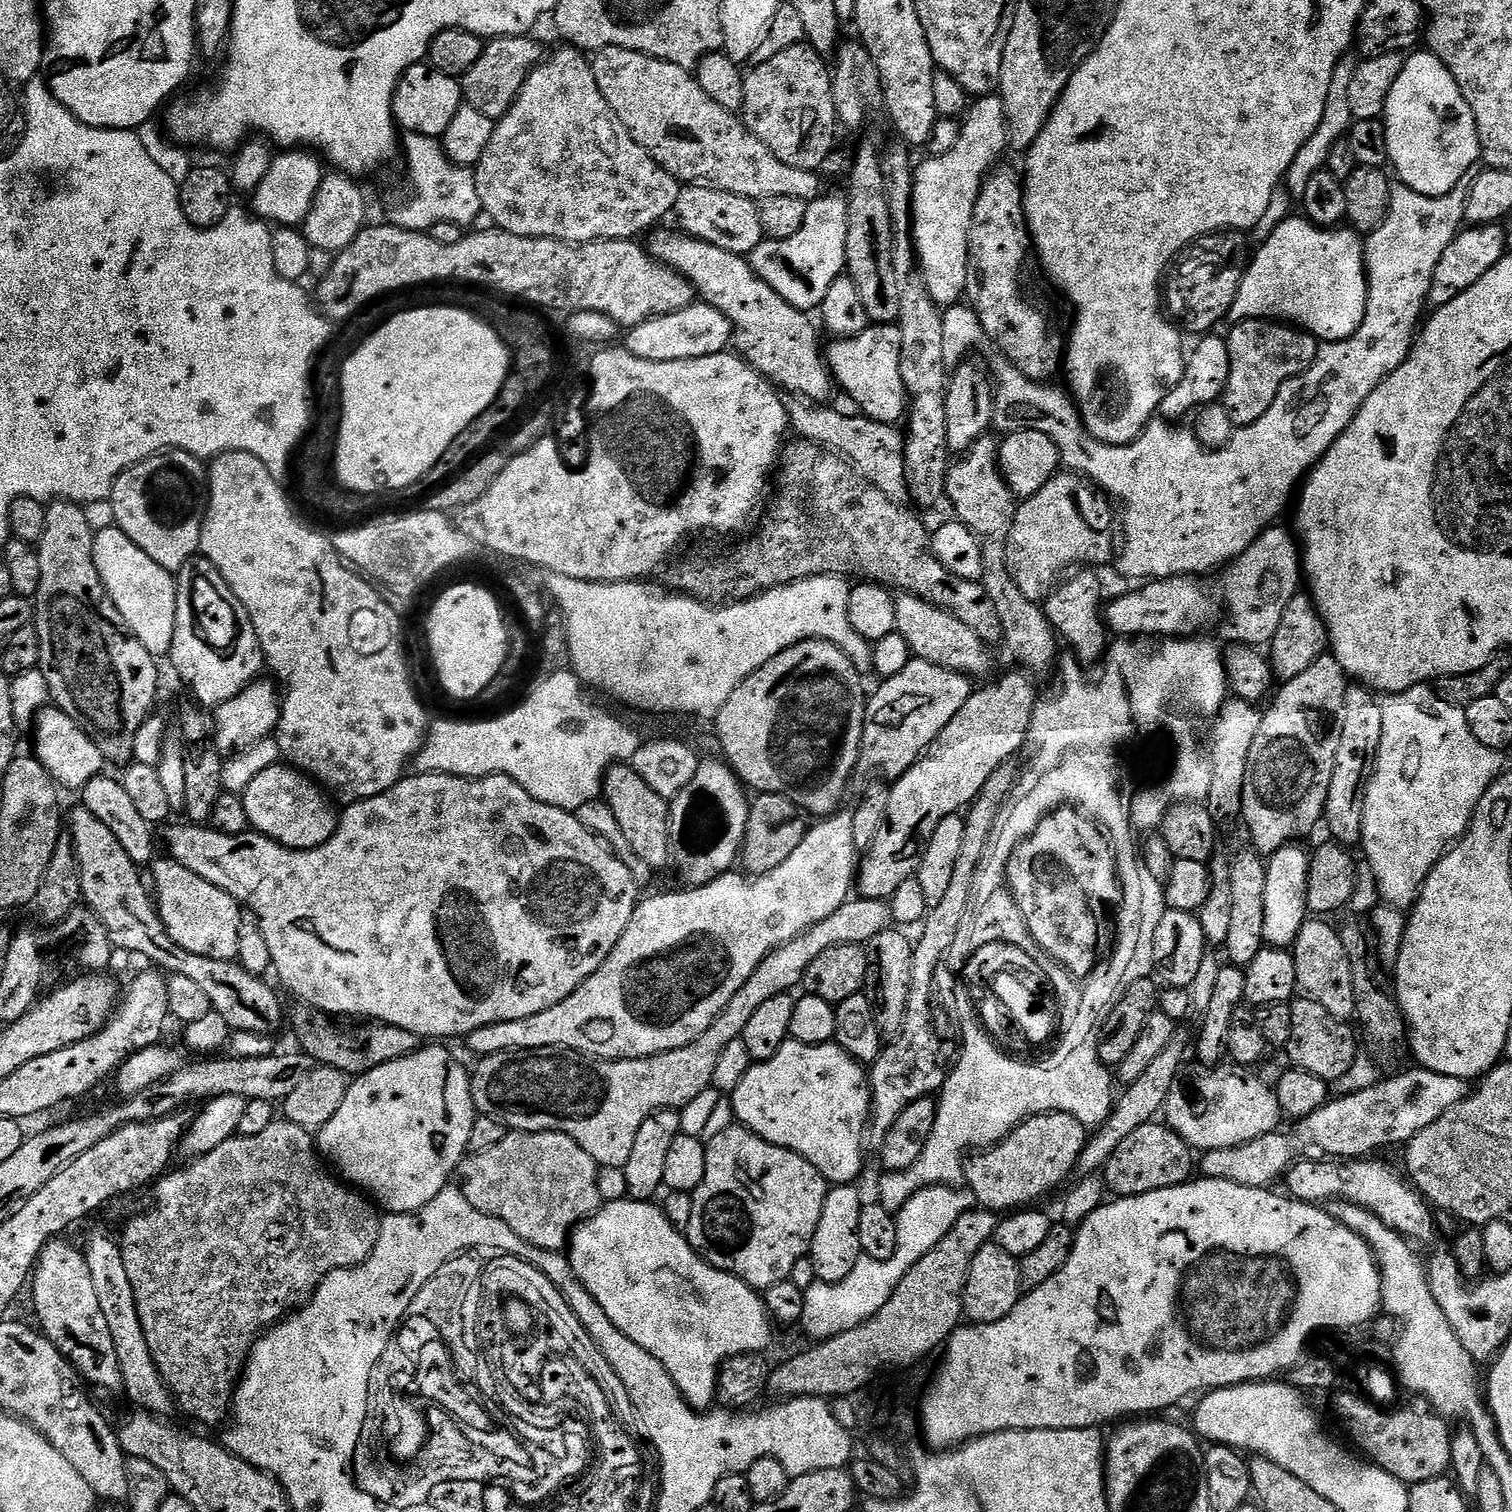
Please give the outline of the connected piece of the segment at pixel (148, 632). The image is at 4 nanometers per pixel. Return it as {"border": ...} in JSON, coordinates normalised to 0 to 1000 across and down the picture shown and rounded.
{"border":[[[78,349],[63,353],[61,368],[66,384],[71,391],[71,395],[81,406],[85,418],[97,427],[102,435],[110,435],[115,425],[115,409],[116,408],[116,382],[110,378],[99,366],[97,366]]]}

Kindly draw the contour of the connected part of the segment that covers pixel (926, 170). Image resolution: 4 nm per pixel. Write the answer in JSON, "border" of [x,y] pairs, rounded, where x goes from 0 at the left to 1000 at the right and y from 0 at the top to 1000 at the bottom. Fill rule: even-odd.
{"border":[[[661,63],[649,63],[641,71],[635,83],[635,91],[631,94],[631,99],[626,99],[622,103],[614,103],[605,109],[603,114],[603,165],[606,167],[606,177],[612,187],[615,197],[622,204],[636,200],[639,189],[640,178],[640,153],[644,142],[644,134],[651,122],[651,117],[659,110],[661,104],[667,98],[667,84],[665,73]]]}

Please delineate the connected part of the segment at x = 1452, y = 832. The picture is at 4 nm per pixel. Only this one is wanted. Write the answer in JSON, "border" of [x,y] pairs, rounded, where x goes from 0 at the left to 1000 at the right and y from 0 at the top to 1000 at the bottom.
{"border":[[[938,452],[929,458],[916,460],[912,464],[911,468],[913,469],[913,490],[910,494],[909,505],[907,506],[906,513],[904,514],[902,522],[902,538],[901,538],[901,552],[899,555],[901,562],[902,561],[902,566],[905,568],[905,573],[907,573],[907,579],[910,581],[910,585],[913,587],[913,591],[918,595],[916,596],[921,599],[933,599],[938,595],[940,588],[941,588],[950,571],[956,565],[958,561],[964,556],[967,555],[969,550],[971,550],[974,539],[976,538],[978,530],[980,530],[980,525],[983,525],[983,522],[992,514],[993,511],[996,507],[995,498],[978,492],[975,487],[972,485],[972,483],[968,478],[968,470],[964,468],[960,468],[956,464],[952,463],[944,452]]]}

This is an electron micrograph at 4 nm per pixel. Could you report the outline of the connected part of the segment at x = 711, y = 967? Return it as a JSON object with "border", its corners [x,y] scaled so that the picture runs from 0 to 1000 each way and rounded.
{"border":[[[551,538],[547,541],[540,542],[538,545],[540,546],[538,548],[536,546],[532,550],[530,557],[528,557],[528,560],[525,562],[525,565],[522,565],[522,567],[520,567],[517,573],[512,573],[512,575],[505,577],[503,579],[493,578],[489,575],[482,575],[468,585],[458,586],[452,589],[455,590],[439,590],[437,593],[430,593],[429,595],[424,595],[417,607],[417,612],[414,612],[411,620],[409,620],[409,626],[403,628],[401,636],[398,636],[397,641],[390,644],[390,647],[388,647],[388,649],[385,649],[385,652],[382,652],[380,657],[364,665],[364,668],[358,668],[358,671],[351,671],[351,673],[340,673],[340,676],[329,676],[313,681],[308,687],[310,694],[315,698],[315,700],[319,700],[325,698],[327,696],[353,696],[354,693],[379,693],[380,696],[386,696],[388,698],[393,698],[398,701],[421,701],[425,698],[435,698],[437,696],[448,694],[459,689],[474,675],[475,671],[478,671],[480,663],[483,663],[483,660],[485,660],[485,657],[491,655],[493,647],[496,647],[496,644],[501,642],[503,637],[511,628],[528,620],[528,618],[536,615],[536,612],[544,610],[544,607],[549,607],[549,604],[552,604],[552,602],[554,602],[554,599],[557,599],[564,592],[565,583],[567,579],[567,562],[565,558],[562,542],[558,540],[556,540],[556,538]]]}

